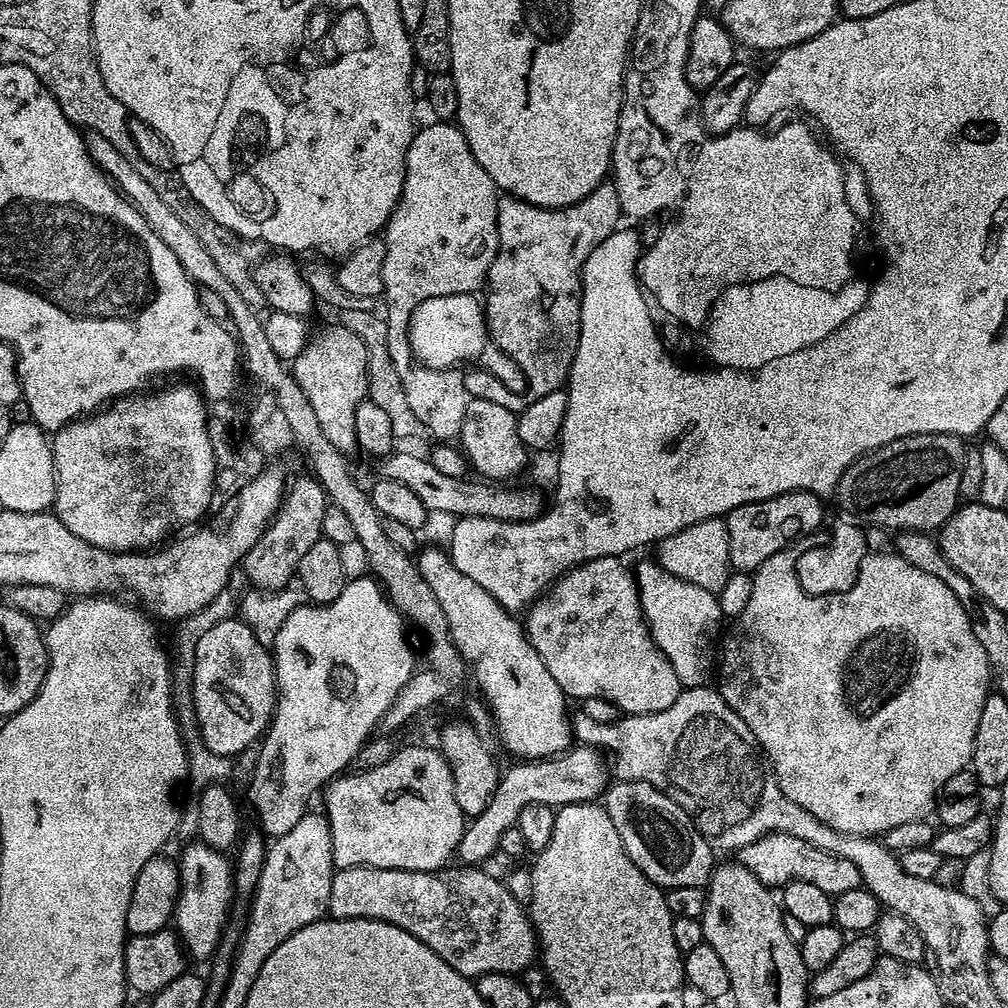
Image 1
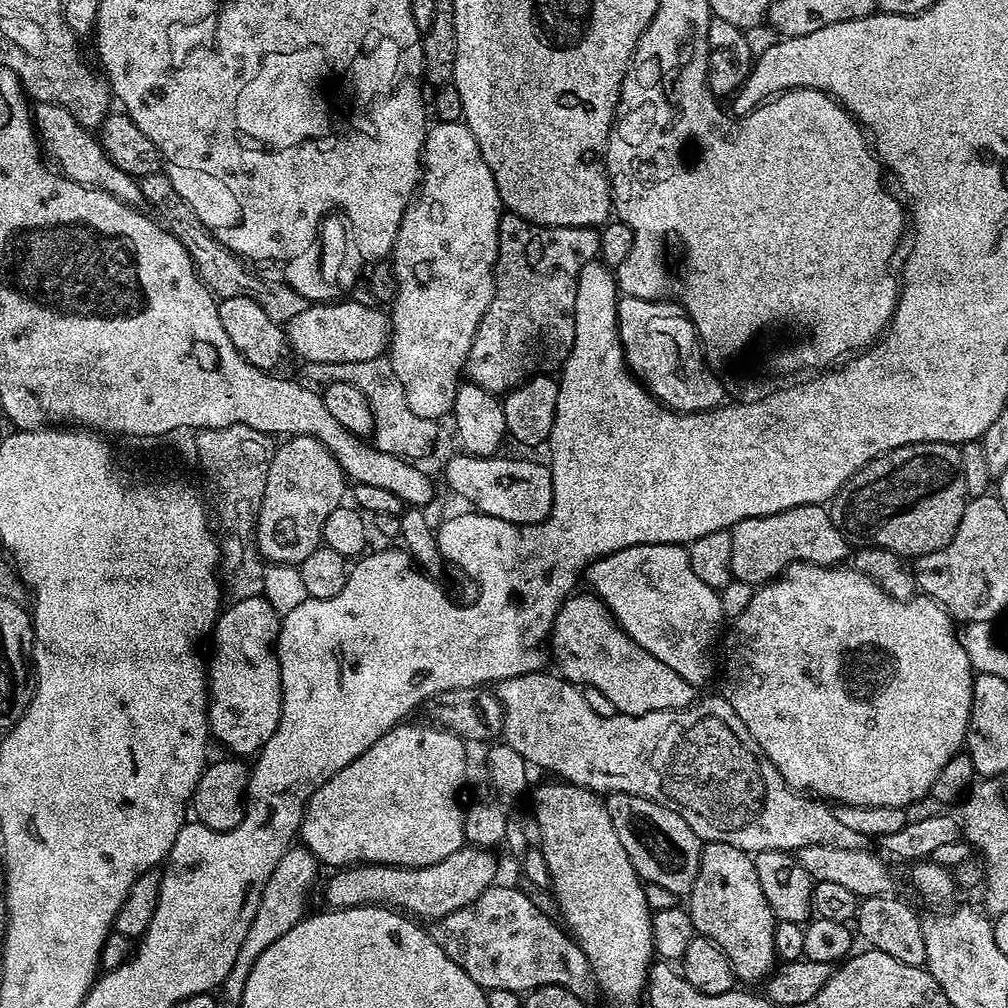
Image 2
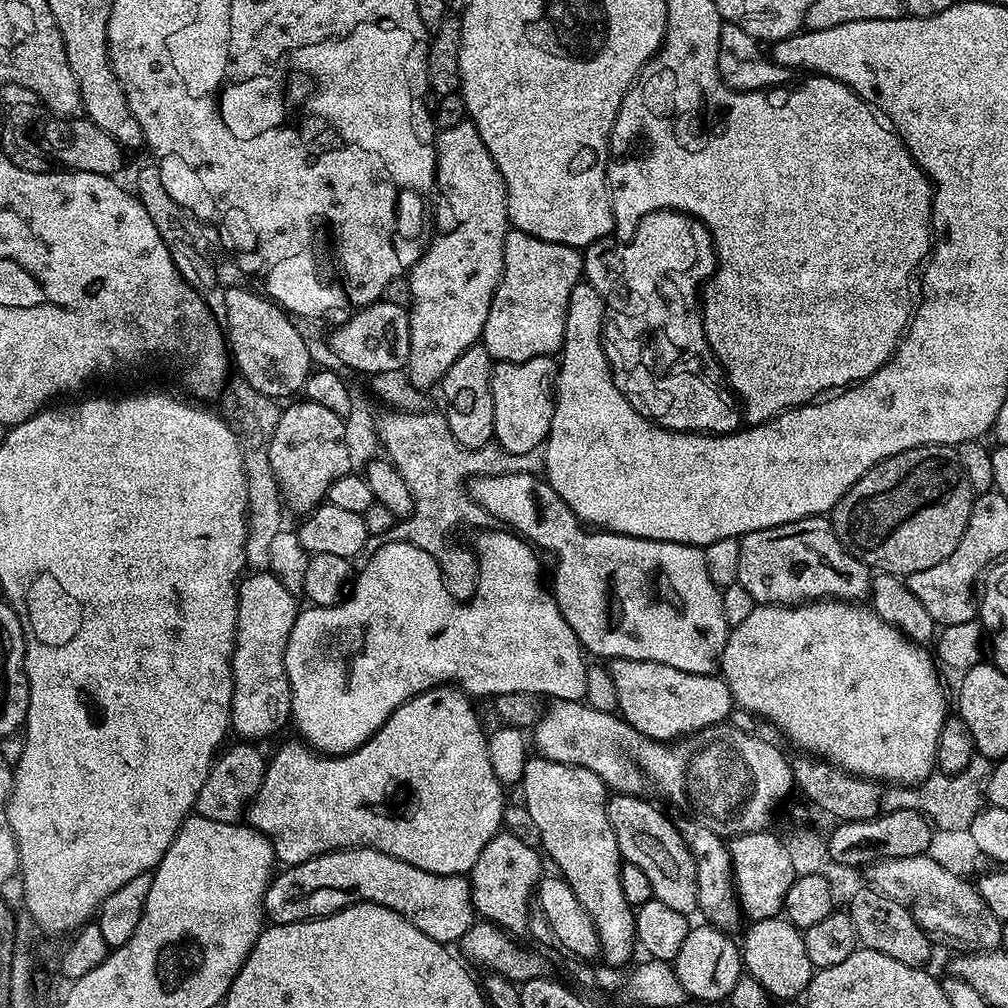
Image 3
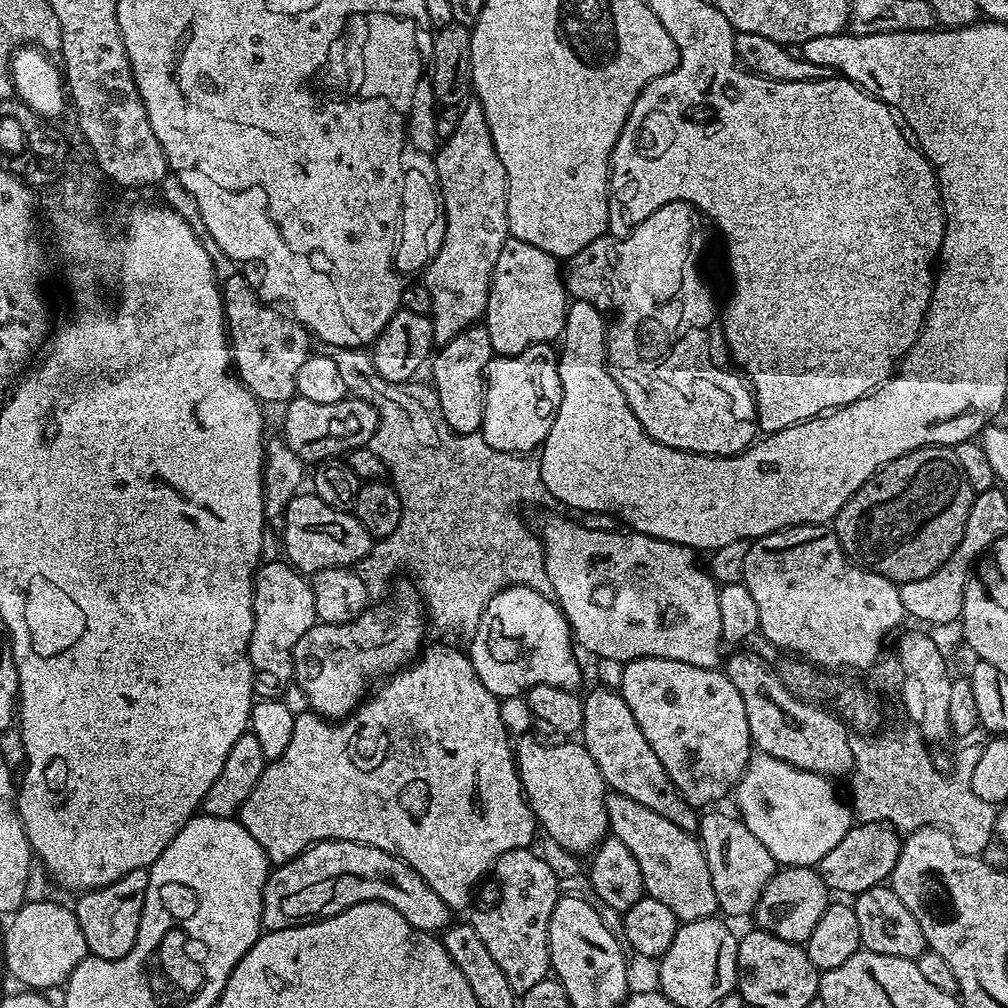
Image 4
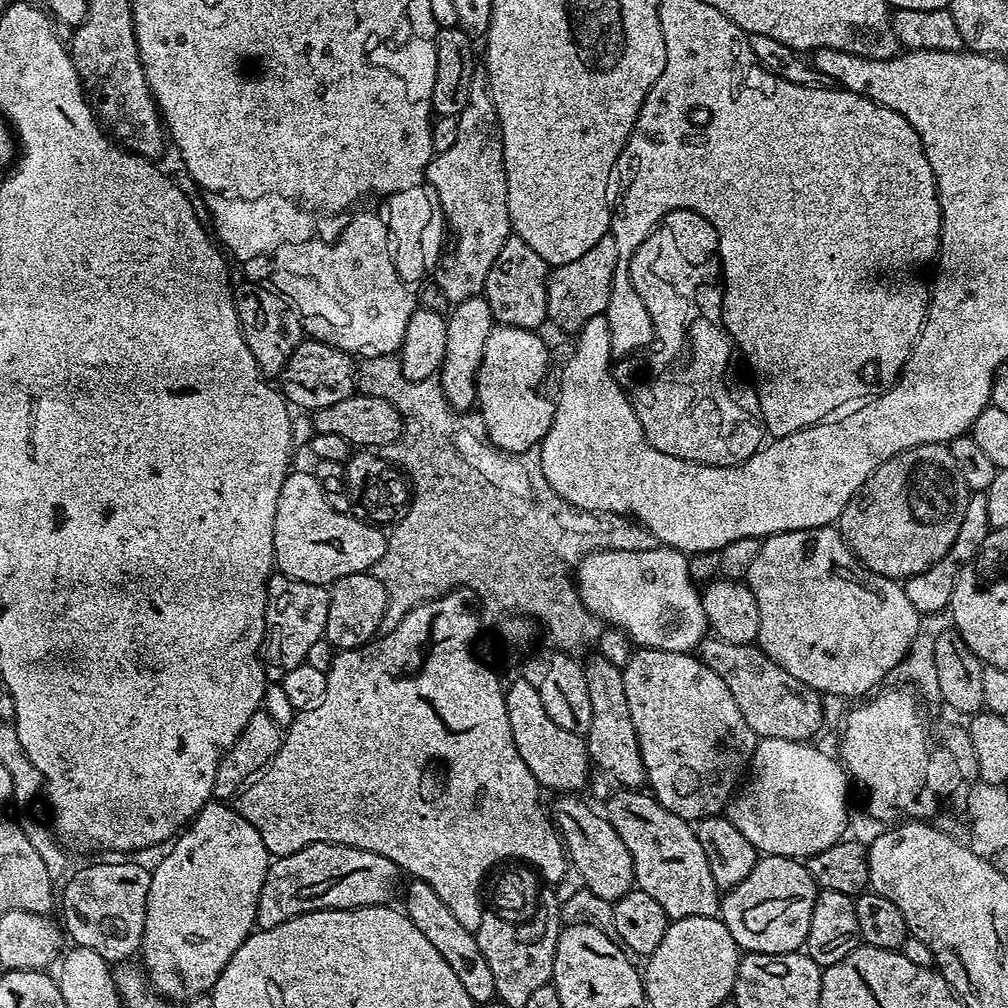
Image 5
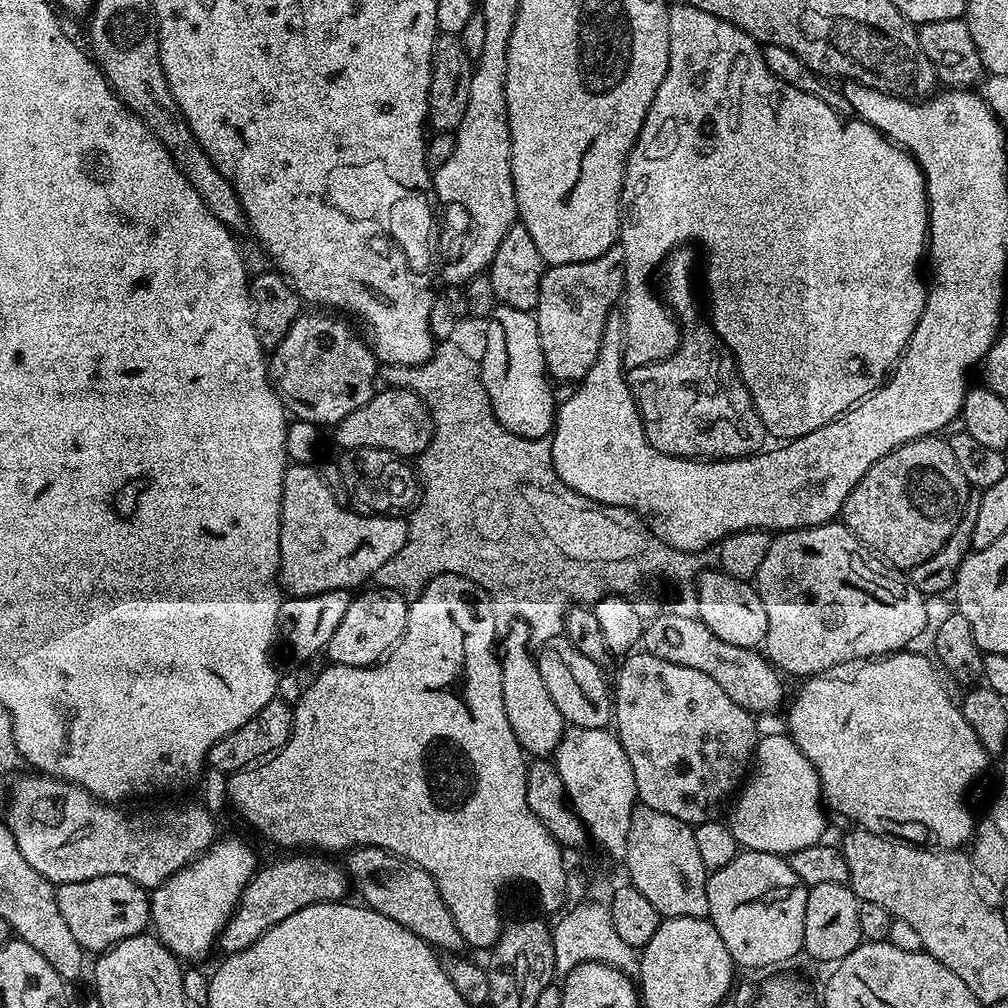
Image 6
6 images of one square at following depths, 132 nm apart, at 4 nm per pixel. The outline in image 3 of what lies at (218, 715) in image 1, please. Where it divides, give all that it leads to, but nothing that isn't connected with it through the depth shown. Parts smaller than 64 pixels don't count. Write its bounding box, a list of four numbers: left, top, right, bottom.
[231,570,298,742]

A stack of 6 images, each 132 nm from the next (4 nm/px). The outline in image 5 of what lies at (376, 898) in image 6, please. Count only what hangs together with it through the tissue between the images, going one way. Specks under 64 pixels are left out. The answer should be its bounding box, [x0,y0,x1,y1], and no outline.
[404,880,495,1006]

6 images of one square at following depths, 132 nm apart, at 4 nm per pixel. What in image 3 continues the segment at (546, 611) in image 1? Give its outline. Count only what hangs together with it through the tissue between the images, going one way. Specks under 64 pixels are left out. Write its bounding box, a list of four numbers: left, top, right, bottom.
[610,660,734,742]

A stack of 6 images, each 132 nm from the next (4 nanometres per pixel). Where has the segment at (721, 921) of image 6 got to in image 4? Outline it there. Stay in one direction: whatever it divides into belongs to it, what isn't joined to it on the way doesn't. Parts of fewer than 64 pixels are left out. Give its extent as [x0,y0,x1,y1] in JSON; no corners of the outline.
[754,867,830,945]

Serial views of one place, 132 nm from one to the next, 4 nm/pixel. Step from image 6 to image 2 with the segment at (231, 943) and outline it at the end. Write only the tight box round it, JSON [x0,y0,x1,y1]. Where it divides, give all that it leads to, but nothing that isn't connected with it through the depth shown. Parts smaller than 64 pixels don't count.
[324,846,497,922]

